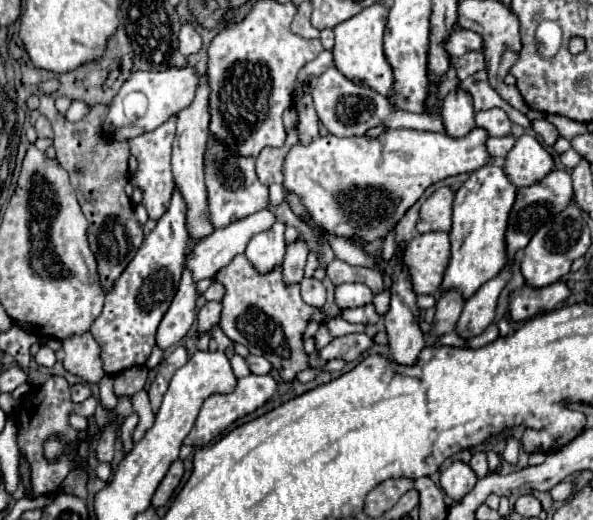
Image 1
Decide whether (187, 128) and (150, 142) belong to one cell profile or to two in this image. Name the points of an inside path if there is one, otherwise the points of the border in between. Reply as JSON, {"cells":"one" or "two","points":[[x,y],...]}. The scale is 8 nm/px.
{"cells":"two","points":[[176,188],[172,172],[171,161],[173,143],[175,140],[177,130],[177,115]]}

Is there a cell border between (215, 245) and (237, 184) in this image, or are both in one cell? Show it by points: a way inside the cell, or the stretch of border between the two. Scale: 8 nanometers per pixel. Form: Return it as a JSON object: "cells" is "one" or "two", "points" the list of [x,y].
{"cells":"two","points":[[215,229],[223,228],[236,220],[241,220],[264,208],[269,208]]}

